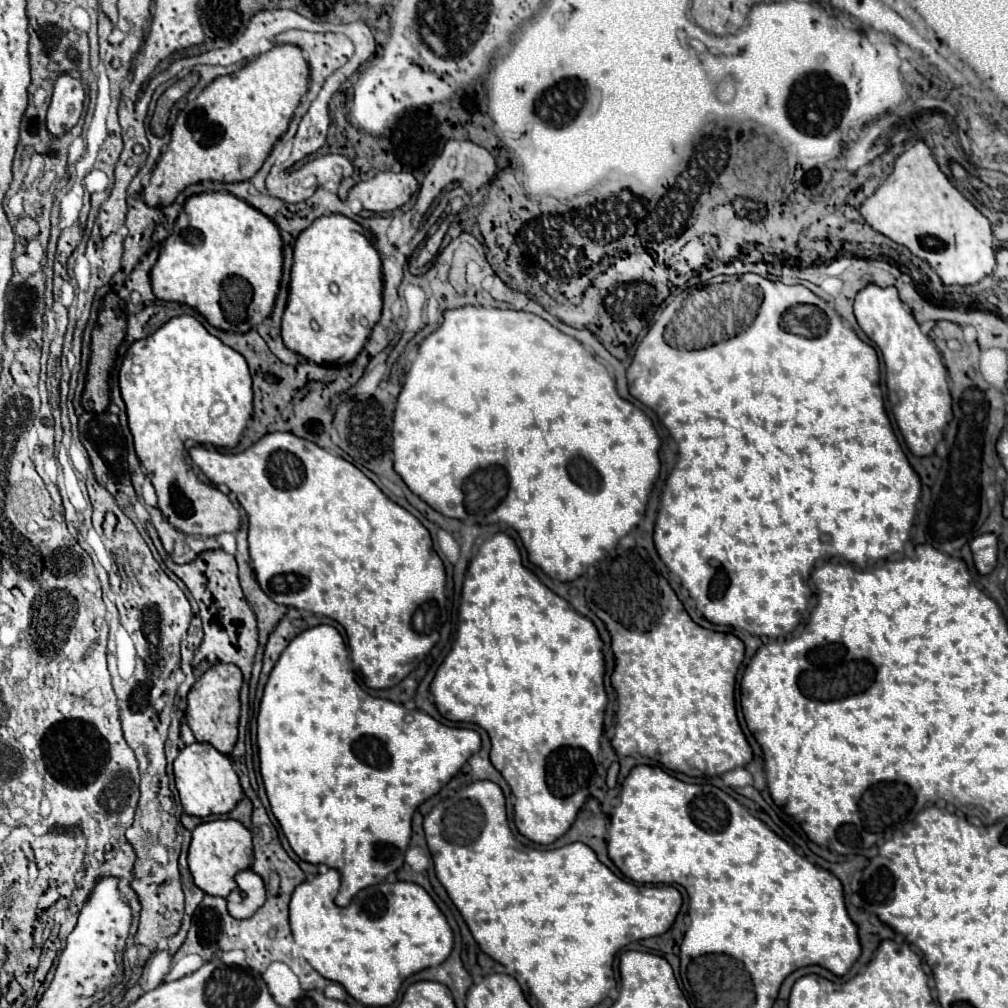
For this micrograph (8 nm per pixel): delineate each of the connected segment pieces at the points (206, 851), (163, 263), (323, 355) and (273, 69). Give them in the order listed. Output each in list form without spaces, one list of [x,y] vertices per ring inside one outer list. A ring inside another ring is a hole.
[[[215,819],[201,823],[193,829],[193,839],[189,847],[189,869],[195,879],[195,885],[213,897],[227,897],[235,887],[235,875],[243,869],[249,869],[253,863],[253,845],[251,833],[235,819]]]
[[[203,192],[199,195],[193,195],[185,201],[185,209],[183,213],[177,217],[175,227],[171,231],[171,235],[165,241],[165,247],[159,253],[157,263],[151,269],[151,285],[153,285],[153,293],[163,299],[163,301],[177,301],[177,303],[185,303],[193,309],[197,309],[213,327],[223,329],[223,331],[233,331],[233,333],[247,333],[253,327],[257,327],[265,317],[271,315],[273,305],[275,305],[275,297],[279,291],[279,281],[281,281],[281,273],[283,273],[283,241],[279,235],[279,227],[275,225],[275,221],[271,221],[267,215],[263,215],[259,209],[255,209],[253,205],[245,203],[243,199],[231,195],[229,192]]]
[[[323,215],[323,217],[315,219],[315,221],[299,235],[299,241],[295,241],[295,255],[293,255],[293,269],[291,269],[291,285],[289,285],[289,301],[287,301],[287,309],[285,309],[285,315],[283,315],[283,327],[281,327],[281,329],[283,329],[283,341],[285,341],[285,345],[287,345],[291,351],[303,355],[305,359],[309,359],[309,361],[313,361],[313,363],[317,363],[317,365],[345,365],[345,363],[351,363],[351,361],[359,355],[359,351],[363,349],[363,345],[365,345],[365,341],[367,341],[367,337],[369,337],[369,333],[371,333],[371,329],[375,327],[375,323],[377,323],[379,317],[381,317],[381,305],[383,305],[381,255],[379,255],[379,251],[377,251],[377,247],[375,247],[375,241],[369,239],[367,235],[371,235],[371,233],[369,233],[365,227],[361,227],[359,223],[351,221],[351,219],[345,217],[345,215]],[[331,283],[335,283],[335,285],[339,287],[339,293],[337,293],[337,295],[329,291]]]
[[[275,45],[271,51],[259,55],[253,63],[241,67],[237,73],[217,77],[179,111],[171,129],[171,141],[163,151],[161,159],[157,161],[157,169],[151,175],[149,185],[143,189],[143,201],[151,207],[167,207],[185,187],[193,183],[207,179],[221,183],[251,179],[261,169],[277,137],[287,131],[301,97],[307,93],[307,85],[309,63],[305,61],[301,49],[295,45]]]

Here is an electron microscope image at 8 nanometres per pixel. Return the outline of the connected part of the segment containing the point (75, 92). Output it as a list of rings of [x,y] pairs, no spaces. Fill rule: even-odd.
[[[61,73],[59,79],[55,81],[55,91],[47,113],[47,129],[55,137],[75,127],[83,111],[83,99],[85,99],[83,83],[71,73]]]

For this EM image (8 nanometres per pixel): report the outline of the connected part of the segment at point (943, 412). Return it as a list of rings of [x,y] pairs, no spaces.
[[[867,285],[863,287],[855,297],[855,317],[861,329],[867,333],[871,341],[875,341],[883,353],[885,361],[885,384],[889,394],[884,394],[886,412],[892,412],[899,425],[899,431],[905,437],[905,443],[909,445],[911,453],[917,457],[931,455],[935,445],[941,441],[947,421],[951,421],[951,395],[947,385],[947,369],[943,365],[941,353],[935,347],[935,343],[919,329],[919,323],[915,321],[911,309],[905,307],[905,303],[899,299],[899,293],[895,287],[879,287],[879,285]]]

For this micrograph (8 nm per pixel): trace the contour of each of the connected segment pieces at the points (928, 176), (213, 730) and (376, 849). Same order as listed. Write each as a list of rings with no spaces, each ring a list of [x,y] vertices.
[[[925,141],[897,157],[893,173],[861,205],[861,215],[875,231],[925,259],[945,285],[975,285],[995,269],[989,219],[953,187]]]
[[[217,663],[203,673],[203,677],[191,687],[187,695],[187,725],[191,727],[197,741],[211,743],[221,753],[231,753],[237,743],[239,725],[239,691],[243,685],[243,675],[237,665]]]
[[[317,625],[317,627],[311,627],[303,633],[299,633],[287,645],[287,649],[281,653],[279,661],[275,663],[275,669],[271,671],[271,677],[265,685],[265,693],[263,693],[261,709],[259,709],[259,717],[257,717],[257,745],[259,745],[259,759],[261,759],[261,775],[263,775],[265,791],[267,791],[269,803],[271,803],[271,811],[277,817],[291,849],[307,863],[313,863],[313,865],[325,863],[341,873],[343,883],[335,897],[335,903],[339,907],[345,907],[361,889],[385,881],[387,875],[391,875],[403,867],[405,851],[407,851],[409,839],[411,839],[411,819],[413,819],[415,809],[423,801],[433,797],[441,787],[445,787],[451,781],[451,777],[467,763],[467,759],[481,749],[481,737],[473,729],[447,727],[419,709],[409,711],[403,705],[393,703],[389,699],[371,697],[351,675],[349,653],[347,653],[341,633],[331,625]]]

